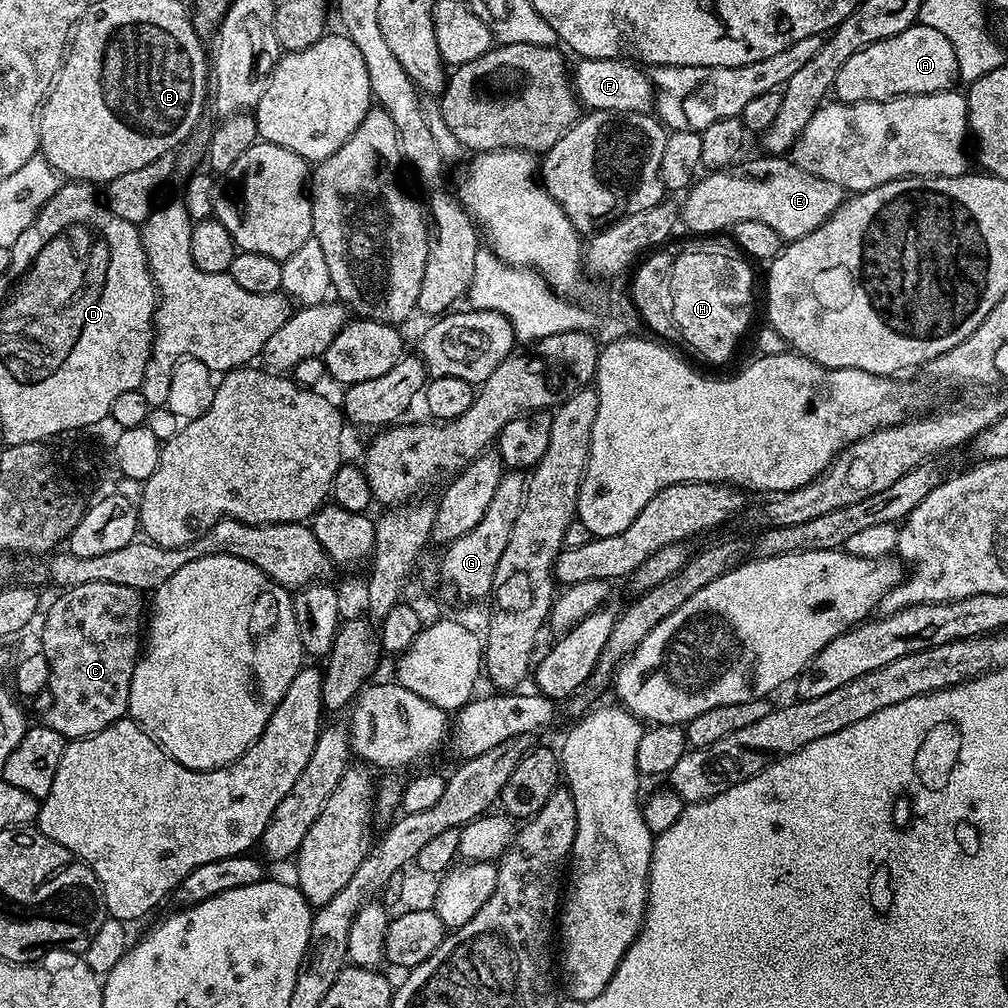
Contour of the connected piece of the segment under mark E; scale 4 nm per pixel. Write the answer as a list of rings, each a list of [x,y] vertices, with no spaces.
[[[760,154],[757,160],[748,160],[745,164],[736,162],[727,170],[712,170],[708,177],[697,179],[692,187],[687,189],[682,203],[679,205],[679,223],[692,232],[720,232],[731,230],[738,222],[762,222],[777,232],[781,241],[791,242],[818,230],[822,222],[838,210],[838,206],[846,199],[844,189],[834,182],[826,182],[826,178],[818,178],[814,174],[806,174],[791,159],[780,154]]]

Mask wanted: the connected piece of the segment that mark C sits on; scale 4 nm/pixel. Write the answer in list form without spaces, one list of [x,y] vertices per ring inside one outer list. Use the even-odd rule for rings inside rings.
[[[86,582],[86,586],[74,586],[59,593],[60,597],[53,602],[43,613],[44,625],[40,628],[39,651],[43,652],[46,662],[50,662],[50,678],[48,679],[48,689],[54,694],[54,706],[50,706],[48,712],[43,713],[43,723],[50,730],[58,730],[65,741],[80,740],[84,736],[93,736],[96,732],[106,730],[114,722],[125,719],[128,716],[128,703],[130,702],[130,682],[136,669],[136,661],[142,655],[142,620],[140,624],[140,615],[145,615],[146,600],[141,593],[130,586],[118,586],[118,582]]]

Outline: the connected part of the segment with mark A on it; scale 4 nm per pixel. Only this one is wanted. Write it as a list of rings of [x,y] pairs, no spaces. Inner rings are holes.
[[[919,22],[902,30],[902,34],[894,34],[894,38],[882,38],[882,42],[874,42],[846,58],[838,70],[838,78],[834,85],[834,96],[839,103],[853,104],[867,100],[893,100],[895,96],[921,96],[935,92],[947,92],[957,83],[960,71],[958,58],[954,54],[954,46],[944,35],[938,34],[930,26]]]

